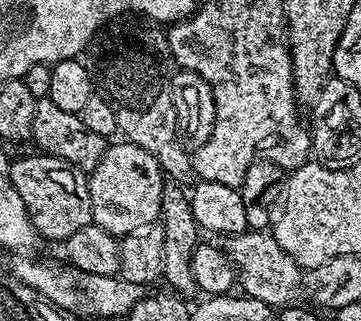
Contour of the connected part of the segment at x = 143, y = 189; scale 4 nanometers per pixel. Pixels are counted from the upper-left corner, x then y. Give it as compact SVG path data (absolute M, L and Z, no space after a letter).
M109 143L98 166L94 166L88 176L92 223L117 238L159 221L162 190L166 183L165 172L153 154L138 145L121 143Z

